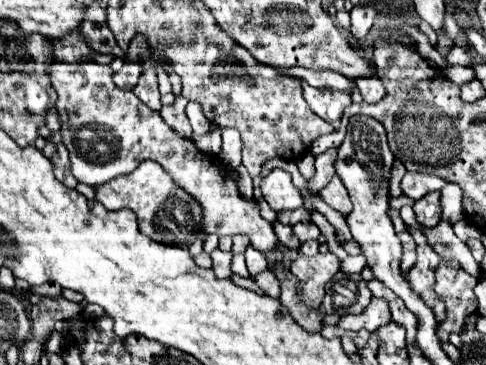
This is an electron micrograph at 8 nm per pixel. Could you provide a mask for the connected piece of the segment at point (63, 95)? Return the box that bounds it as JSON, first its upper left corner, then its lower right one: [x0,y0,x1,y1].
[50,63,278,255]

